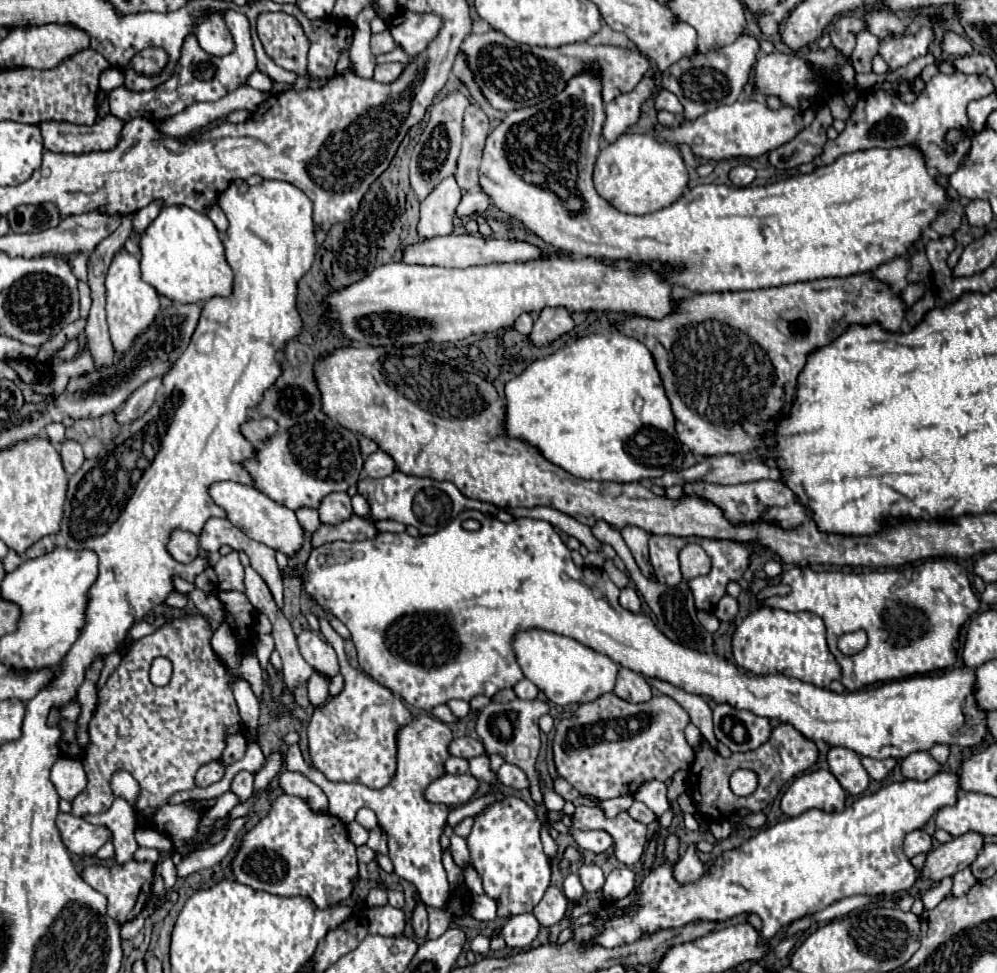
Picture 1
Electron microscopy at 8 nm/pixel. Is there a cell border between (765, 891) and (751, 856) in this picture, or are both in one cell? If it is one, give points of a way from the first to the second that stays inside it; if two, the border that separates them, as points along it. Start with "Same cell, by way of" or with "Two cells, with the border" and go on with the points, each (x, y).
Same cell, by way of (751, 875)

